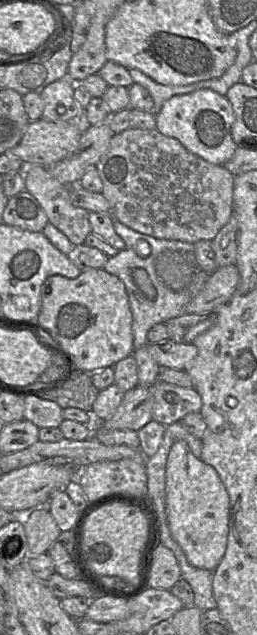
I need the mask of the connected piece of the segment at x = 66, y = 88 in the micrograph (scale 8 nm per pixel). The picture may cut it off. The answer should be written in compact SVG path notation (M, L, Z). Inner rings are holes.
M69 78L56 80L44 87L40 96L44 102L42 118L50 121L70 121L73 117L81 114L84 110L74 99L74 84ZM63 105L66 112L61 115L57 107Z

